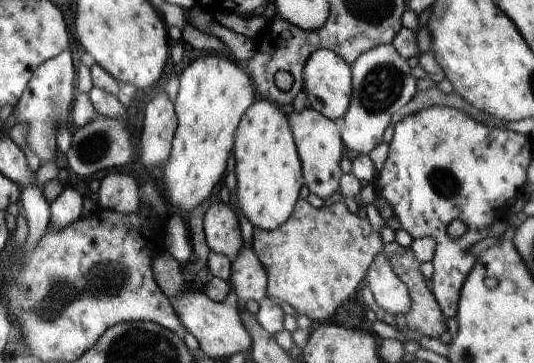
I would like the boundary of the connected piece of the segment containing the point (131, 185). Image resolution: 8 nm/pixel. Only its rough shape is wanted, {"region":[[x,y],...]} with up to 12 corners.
{"region":[[131,175],[100,181],[98,208],[125,215],[140,210]]}

